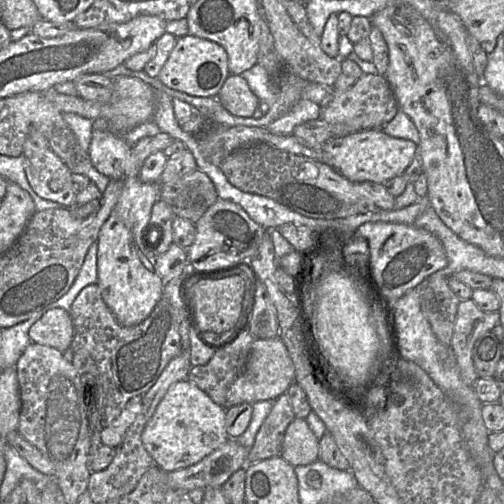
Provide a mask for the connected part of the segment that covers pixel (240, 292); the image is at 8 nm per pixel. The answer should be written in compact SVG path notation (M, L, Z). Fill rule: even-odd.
M241 274L214 279L196 279L185 286L197 326L209 332L227 333L239 319L247 297L248 283Z

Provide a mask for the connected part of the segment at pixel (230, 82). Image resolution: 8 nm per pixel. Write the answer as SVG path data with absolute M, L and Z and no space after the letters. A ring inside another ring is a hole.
M230 74L217 96L219 102L237 117L252 117L258 108L259 99L250 89L242 75Z

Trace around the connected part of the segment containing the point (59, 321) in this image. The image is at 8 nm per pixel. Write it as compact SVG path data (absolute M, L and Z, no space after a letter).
M60 307L48 309L29 329L32 342L51 346L61 352L71 348L73 336L71 315Z

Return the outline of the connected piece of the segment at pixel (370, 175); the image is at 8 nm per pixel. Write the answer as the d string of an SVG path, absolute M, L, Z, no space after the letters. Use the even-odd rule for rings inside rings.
M382 129L354 132L322 144L322 149L330 155L330 166L353 183L384 184L404 174L416 156L417 148L418 145L413 141L389 136Z

